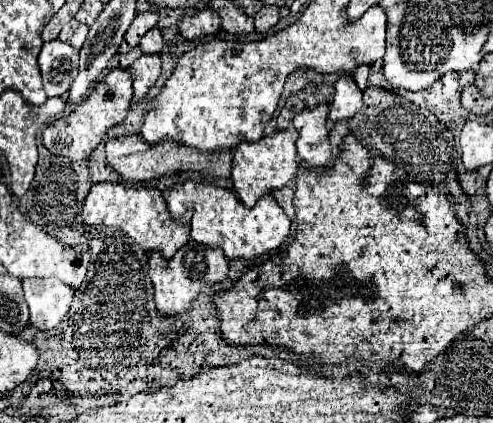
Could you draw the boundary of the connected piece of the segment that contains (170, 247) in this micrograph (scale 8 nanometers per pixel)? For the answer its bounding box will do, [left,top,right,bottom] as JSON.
[82,182,193,258]

